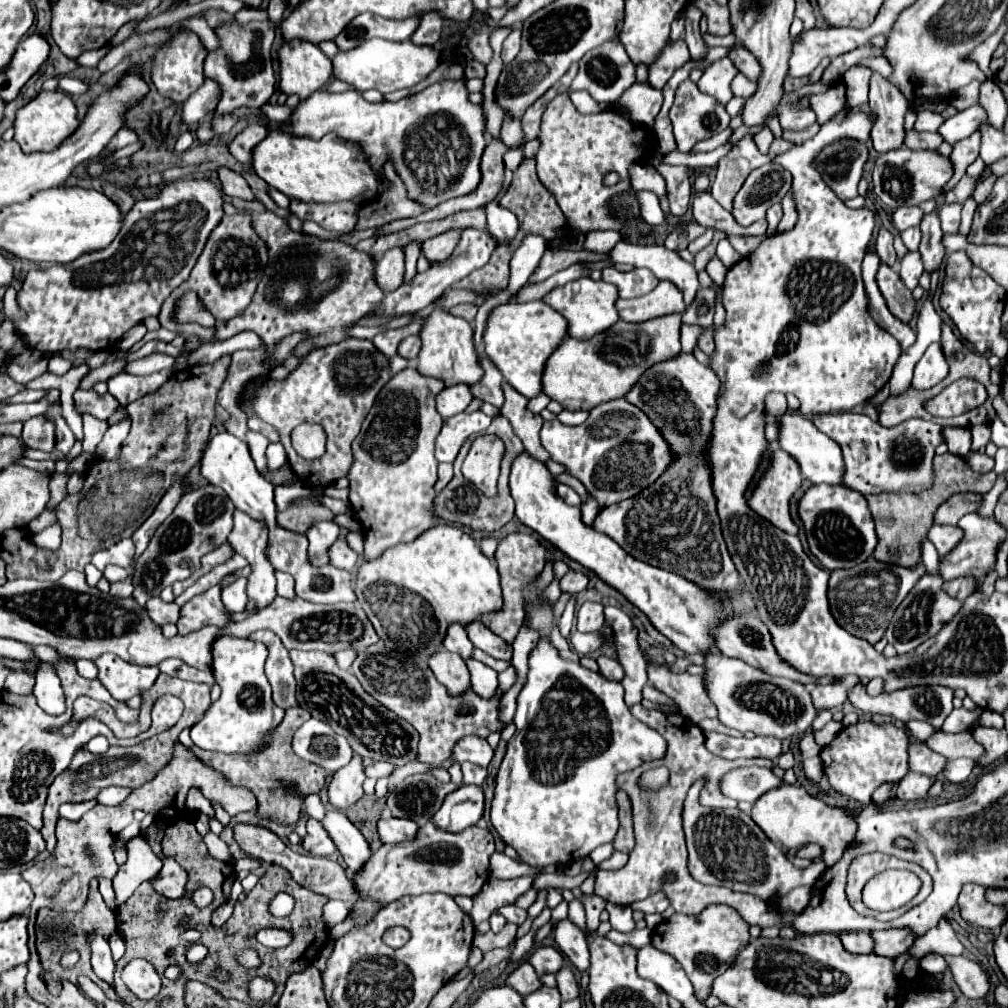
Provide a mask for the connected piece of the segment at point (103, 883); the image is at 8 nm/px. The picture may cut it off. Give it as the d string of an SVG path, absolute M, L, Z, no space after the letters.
M96 877L99 883L99 892L101 893L105 903L109 908L114 909L115 907L115 895L112 887L112 881L103 877Z

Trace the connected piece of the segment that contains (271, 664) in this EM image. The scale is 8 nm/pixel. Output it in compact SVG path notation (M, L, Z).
M256 631L250 635L254 641L262 641L270 655L266 659L266 677L272 685L272 695L278 707L288 709L298 705L296 701L296 679L292 675L292 661L288 649L282 645L280 637L274 637L270 631Z

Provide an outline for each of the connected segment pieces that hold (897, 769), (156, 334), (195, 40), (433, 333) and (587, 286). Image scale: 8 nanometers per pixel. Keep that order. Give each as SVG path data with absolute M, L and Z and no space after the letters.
M858 721L844 727L834 741L822 749L820 759L834 791L860 803L870 803L870 795L876 787L888 781L900 781L908 773L908 745L910 739L906 729L894 723Z
M163 327L156 331L148 331L146 335L143 337L141 341L139 341L137 344L135 344L131 351L136 351L139 348L141 348L145 343L152 339L158 339L164 342L171 342L174 338L176 338L178 335L176 333L173 333Z
M192 31L176 33L176 37L172 41L168 41L166 45L162 45L154 55L154 65L152 65L150 77L152 77L158 93L172 101L178 101L178 103L186 101L190 97L190 93L194 93L206 79L204 69L202 69L206 55L208 55L208 51L196 33L192 33Z
M438 309L432 315L428 315L420 335L422 335L422 351L418 355L420 373L438 377L446 385L456 385L456 383L472 385L482 379L484 369L480 365L480 355L476 353L476 347L474 347L474 329L466 319L454 317L448 311Z
M580 277L578 281L570 281L564 287L556 287L552 293L544 297L544 301L550 307L558 309L558 313L562 313L570 321L568 333L574 339L590 339L610 329L610 325L614 325L620 319L616 311L616 299L618 299L618 289L614 285L606 281L592 281L590 277Z

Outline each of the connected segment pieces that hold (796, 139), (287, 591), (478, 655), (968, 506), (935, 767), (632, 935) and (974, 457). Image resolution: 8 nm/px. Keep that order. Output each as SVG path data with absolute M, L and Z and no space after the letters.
M816 123L816 125L812 125L812 127L808 127L808 129L804 129L804 131L784 131L784 139L786 141L792 141L794 145L802 145L806 139L810 139L810 137L814 137L816 133L818 133L818 129L820 129L820 125Z
M276 573L276 579L278 579L278 595L286 597L286 599L294 599L296 597L296 593L294 593L294 577L290 577L286 573Z
M476 649L472 657L474 657L474 659L478 659L478 661L482 661L484 665L488 665L488 667L492 667L492 669L494 669L494 671L498 671L498 673L510 667L510 663L506 663L506 661L498 661L498 659L494 659L494 657L490 657L488 653L484 653L484 651L480 651L480 649Z
M952 495L950 501L938 507L934 521L940 525L956 525L966 513L980 509L982 495Z
M909 748L910 754L910 771L926 773L928 777L936 779L942 767L946 765L946 759L931 749L919 750L919 748Z
M646 927L646 929L635 928L627 934L610 929L610 931L606 933L606 939L614 941L614 943L618 943L618 945L628 944L636 948L642 948L650 943L650 929L648 929L648 927Z
M976 451L968 453L968 455L966 455L966 461L968 461L968 465L970 465L974 471L978 471L978 473L986 473L986 471L992 471L992 469L994 469L994 459L988 457L988 455L980 455L980 453L976 453Z

